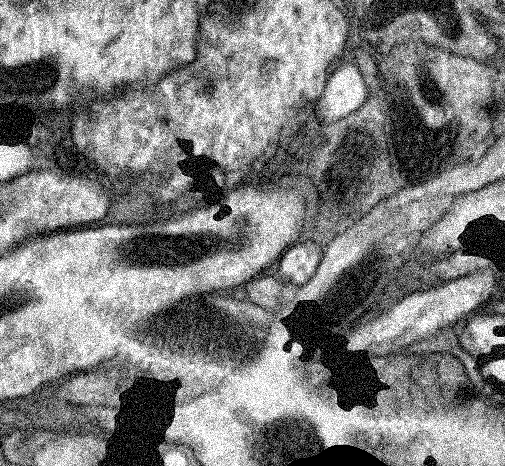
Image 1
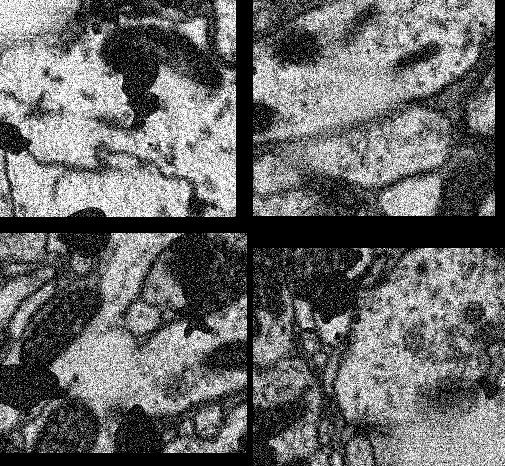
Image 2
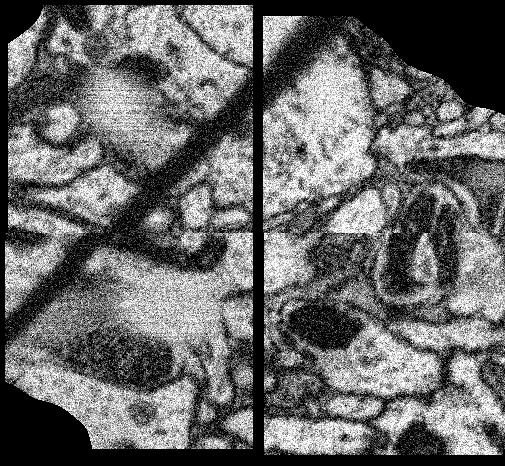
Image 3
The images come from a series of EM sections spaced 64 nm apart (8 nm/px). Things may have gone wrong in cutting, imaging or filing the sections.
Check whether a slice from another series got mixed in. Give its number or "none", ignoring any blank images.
none

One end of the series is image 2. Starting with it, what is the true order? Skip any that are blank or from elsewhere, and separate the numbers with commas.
2, 1, 3

